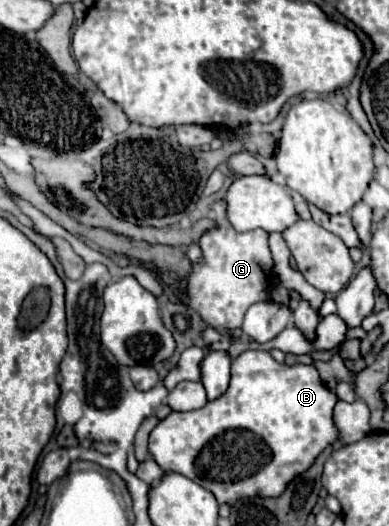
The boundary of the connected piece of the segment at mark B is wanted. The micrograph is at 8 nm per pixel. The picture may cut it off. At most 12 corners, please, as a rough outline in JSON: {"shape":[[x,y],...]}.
{"shape":[[231,361],[149,455],[219,505],[279,497],[339,439],[313,365]]}

